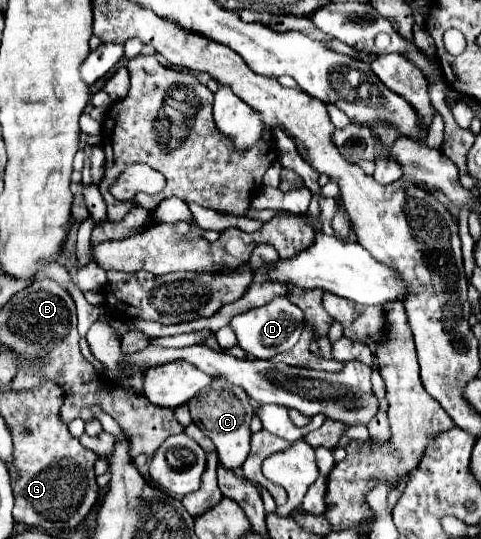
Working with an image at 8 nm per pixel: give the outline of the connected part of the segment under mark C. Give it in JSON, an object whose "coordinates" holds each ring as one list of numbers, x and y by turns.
{"coordinates":[[217,382,205,392,199,392,199,396,193,396,189,400,189,412,193,418,193,424,197,424,203,434,207,434,213,444,217,446,217,454,221,458,221,464,227,470,239,470,245,458,249,456,251,448,251,418,253,418,253,408,249,404,247,392,243,388,229,384,229,382]]}

